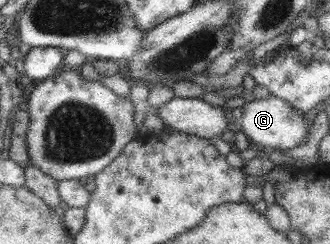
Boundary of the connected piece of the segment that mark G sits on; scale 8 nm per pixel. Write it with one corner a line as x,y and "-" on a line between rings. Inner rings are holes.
267,95
263,99
253,99
242,104
240,131
247,139
252,140
255,145
264,147
266,151
297,148
311,124
311,122
306,124
302,116
303,112
297,112
288,102

